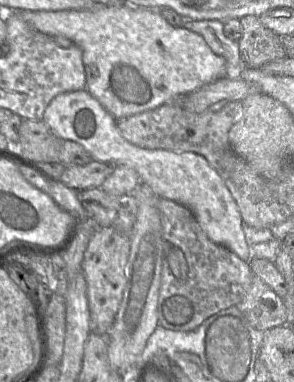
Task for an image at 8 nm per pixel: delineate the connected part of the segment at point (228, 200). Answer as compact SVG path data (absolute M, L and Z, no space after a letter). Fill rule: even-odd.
M87 89L54 97L44 111L43 121L61 139L82 145L94 160L133 168L141 182L147 184L157 197L188 207L211 241L229 249L244 261L256 259L252 258L252 249L243 231L244 221L233 196L203 156L194 152L143 149L130 143L121 135L116 119Z

